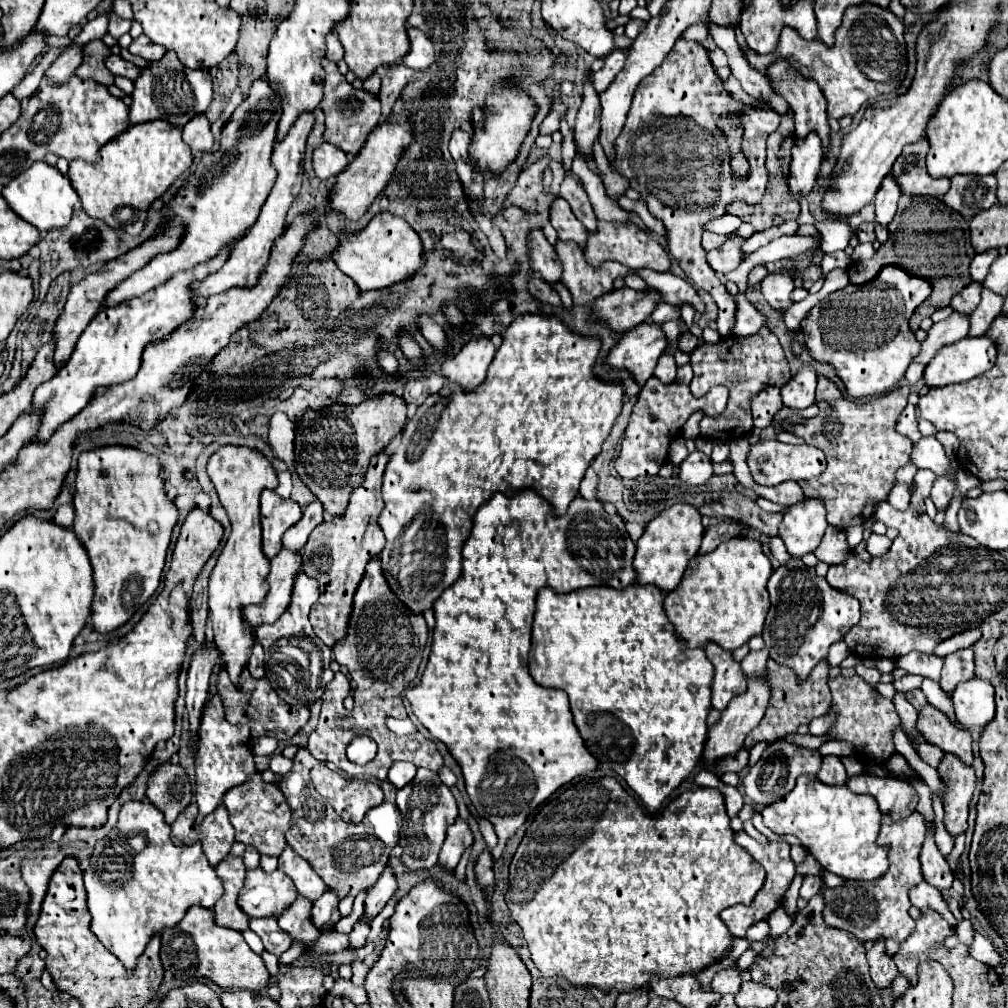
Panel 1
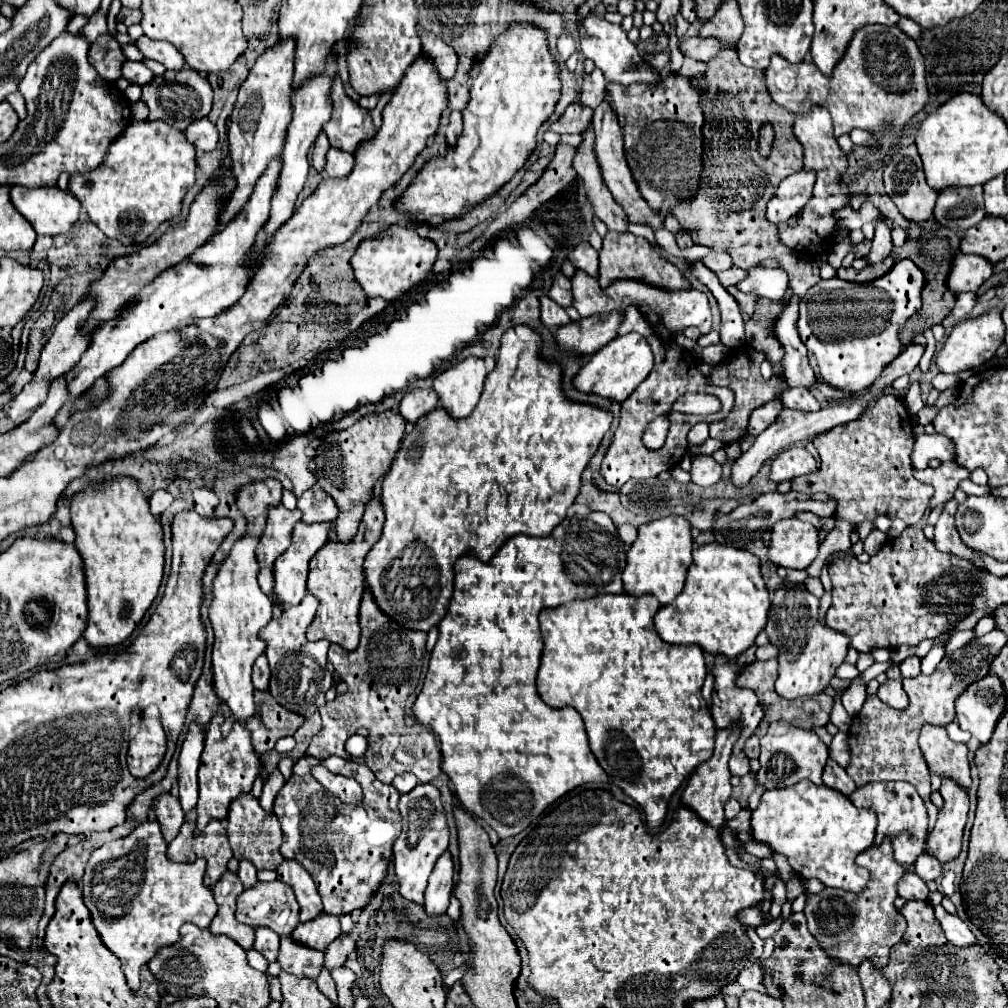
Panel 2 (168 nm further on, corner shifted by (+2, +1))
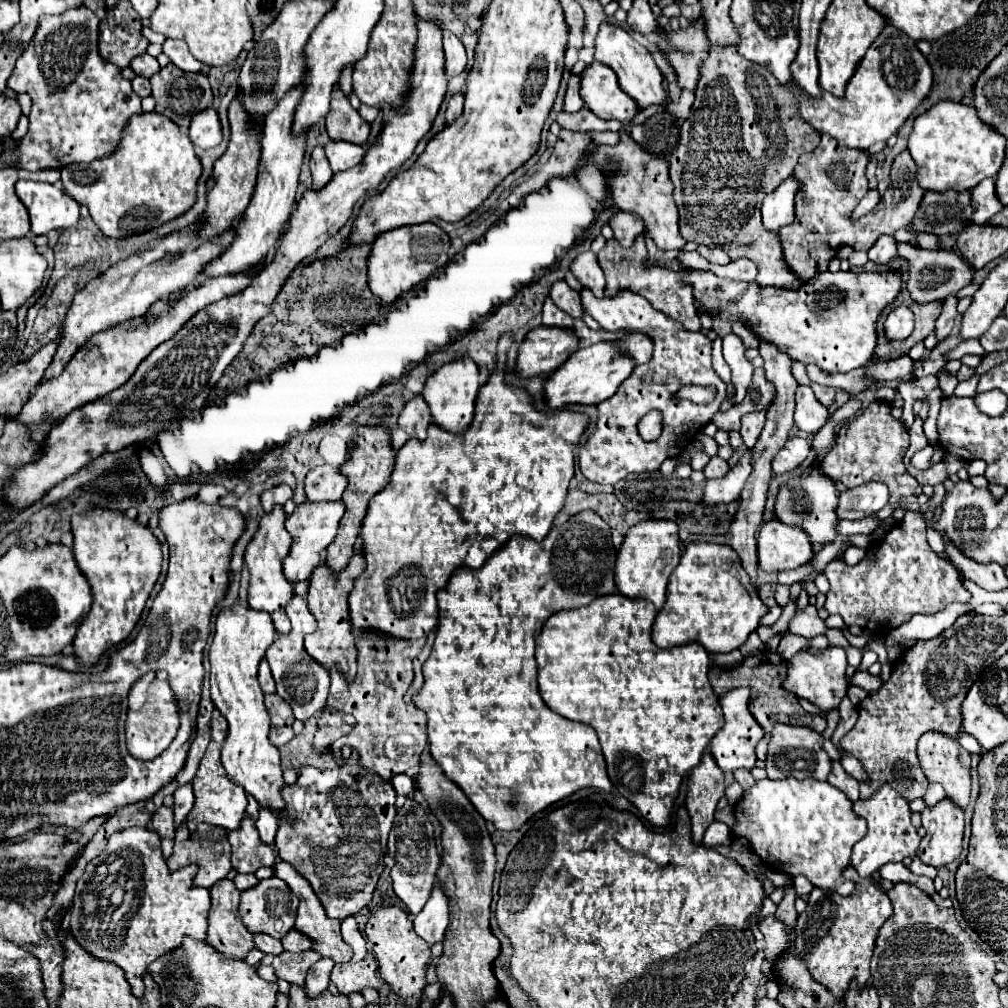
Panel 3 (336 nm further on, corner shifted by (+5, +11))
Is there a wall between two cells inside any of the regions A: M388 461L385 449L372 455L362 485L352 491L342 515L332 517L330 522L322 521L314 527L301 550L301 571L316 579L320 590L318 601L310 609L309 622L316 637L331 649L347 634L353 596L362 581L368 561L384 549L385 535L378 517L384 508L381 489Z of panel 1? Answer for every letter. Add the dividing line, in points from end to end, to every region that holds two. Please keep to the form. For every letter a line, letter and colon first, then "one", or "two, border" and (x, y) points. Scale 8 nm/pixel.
A: one

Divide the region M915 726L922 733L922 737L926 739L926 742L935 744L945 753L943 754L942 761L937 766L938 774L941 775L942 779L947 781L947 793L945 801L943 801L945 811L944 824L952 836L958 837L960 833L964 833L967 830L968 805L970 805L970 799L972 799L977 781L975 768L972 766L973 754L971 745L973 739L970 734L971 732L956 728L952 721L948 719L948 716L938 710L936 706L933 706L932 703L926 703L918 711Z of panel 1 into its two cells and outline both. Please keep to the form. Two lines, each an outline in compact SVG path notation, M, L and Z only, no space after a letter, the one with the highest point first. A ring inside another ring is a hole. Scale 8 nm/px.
M926 703L918 711L915 726L926 742L935 744L944 753L954 754L966 764L972 764L971 732L956 728L948 716L932 703Z
M943 754L937 766L938 774L947 781L947 793L943 807L944 824L954 837L967 830L970 802L976 786L975 768L954 754Z

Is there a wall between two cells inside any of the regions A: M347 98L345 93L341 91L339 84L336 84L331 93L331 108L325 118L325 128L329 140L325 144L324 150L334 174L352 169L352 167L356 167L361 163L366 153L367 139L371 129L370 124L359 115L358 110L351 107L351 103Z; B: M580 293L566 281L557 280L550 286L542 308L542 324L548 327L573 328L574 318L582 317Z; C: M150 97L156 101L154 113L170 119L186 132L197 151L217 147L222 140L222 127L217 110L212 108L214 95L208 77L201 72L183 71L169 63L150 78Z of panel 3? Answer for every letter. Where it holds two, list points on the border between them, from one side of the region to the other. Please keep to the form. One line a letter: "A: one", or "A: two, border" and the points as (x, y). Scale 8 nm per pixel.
A: two, border (329, 139), (347, 141), (365, 145)
B: two, border (548, 295), (560, 308), (574, 317)
C: two, border (211, 106), (199, 110), (191, 118), (187, 132)

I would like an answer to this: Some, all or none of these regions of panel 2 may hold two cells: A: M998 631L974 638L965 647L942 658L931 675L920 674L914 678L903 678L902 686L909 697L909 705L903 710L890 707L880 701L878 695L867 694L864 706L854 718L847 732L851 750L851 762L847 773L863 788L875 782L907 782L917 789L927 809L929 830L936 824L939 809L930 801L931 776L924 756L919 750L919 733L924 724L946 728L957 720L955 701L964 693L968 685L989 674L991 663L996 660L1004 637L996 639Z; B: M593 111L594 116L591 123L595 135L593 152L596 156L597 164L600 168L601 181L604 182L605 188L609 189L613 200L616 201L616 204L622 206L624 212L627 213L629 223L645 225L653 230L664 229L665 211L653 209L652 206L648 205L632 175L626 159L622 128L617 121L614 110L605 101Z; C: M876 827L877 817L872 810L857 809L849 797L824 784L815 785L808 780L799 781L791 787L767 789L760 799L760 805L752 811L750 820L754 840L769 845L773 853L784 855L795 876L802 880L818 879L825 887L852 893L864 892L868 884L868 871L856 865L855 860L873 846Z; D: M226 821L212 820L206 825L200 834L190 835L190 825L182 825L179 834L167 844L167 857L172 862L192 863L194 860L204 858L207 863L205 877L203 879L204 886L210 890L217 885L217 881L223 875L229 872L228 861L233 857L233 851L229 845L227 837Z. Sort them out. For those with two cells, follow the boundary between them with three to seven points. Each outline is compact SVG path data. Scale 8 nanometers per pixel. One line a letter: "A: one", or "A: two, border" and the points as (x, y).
A: one
B: one
C: one
D: one

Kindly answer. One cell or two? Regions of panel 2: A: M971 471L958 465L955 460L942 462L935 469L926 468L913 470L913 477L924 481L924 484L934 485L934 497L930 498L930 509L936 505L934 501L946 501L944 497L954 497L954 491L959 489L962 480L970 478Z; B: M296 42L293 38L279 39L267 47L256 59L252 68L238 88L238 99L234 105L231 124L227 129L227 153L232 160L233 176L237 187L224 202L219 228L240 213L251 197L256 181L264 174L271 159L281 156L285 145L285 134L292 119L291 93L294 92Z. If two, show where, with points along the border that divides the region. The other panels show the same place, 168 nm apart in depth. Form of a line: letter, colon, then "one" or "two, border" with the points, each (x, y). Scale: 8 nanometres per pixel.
A: one
B: one

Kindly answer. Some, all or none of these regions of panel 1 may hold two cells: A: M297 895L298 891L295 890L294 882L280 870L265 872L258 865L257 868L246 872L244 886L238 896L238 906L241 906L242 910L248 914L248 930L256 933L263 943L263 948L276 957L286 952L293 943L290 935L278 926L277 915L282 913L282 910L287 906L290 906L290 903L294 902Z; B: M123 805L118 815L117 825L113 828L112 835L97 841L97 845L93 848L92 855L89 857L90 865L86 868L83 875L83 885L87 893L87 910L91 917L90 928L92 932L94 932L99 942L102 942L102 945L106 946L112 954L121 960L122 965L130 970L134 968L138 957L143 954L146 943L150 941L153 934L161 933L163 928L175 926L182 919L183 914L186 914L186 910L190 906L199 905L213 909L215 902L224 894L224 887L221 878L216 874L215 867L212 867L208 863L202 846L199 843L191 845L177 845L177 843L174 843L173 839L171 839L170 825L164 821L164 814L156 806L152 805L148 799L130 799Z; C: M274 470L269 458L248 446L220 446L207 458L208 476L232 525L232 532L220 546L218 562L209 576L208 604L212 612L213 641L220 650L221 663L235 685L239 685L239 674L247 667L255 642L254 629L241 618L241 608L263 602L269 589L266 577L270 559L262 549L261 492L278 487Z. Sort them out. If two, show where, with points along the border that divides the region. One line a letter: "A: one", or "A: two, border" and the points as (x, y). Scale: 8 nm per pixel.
A: two, border (276, 916), (262, 916), (249, 917)
B: one
C: one

